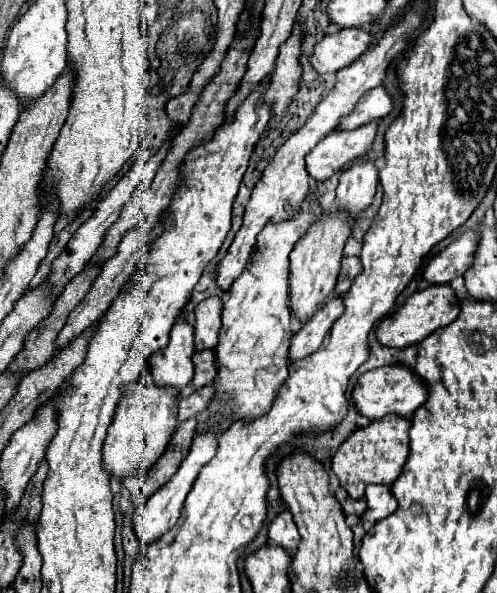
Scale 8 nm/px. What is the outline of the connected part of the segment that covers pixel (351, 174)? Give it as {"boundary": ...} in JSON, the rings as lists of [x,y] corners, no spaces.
{"boundary":[[[355,161],[339,177],[337,205],[349,215],[359,215],[371,205],[377,189],[377,167],[373,161]]]}

